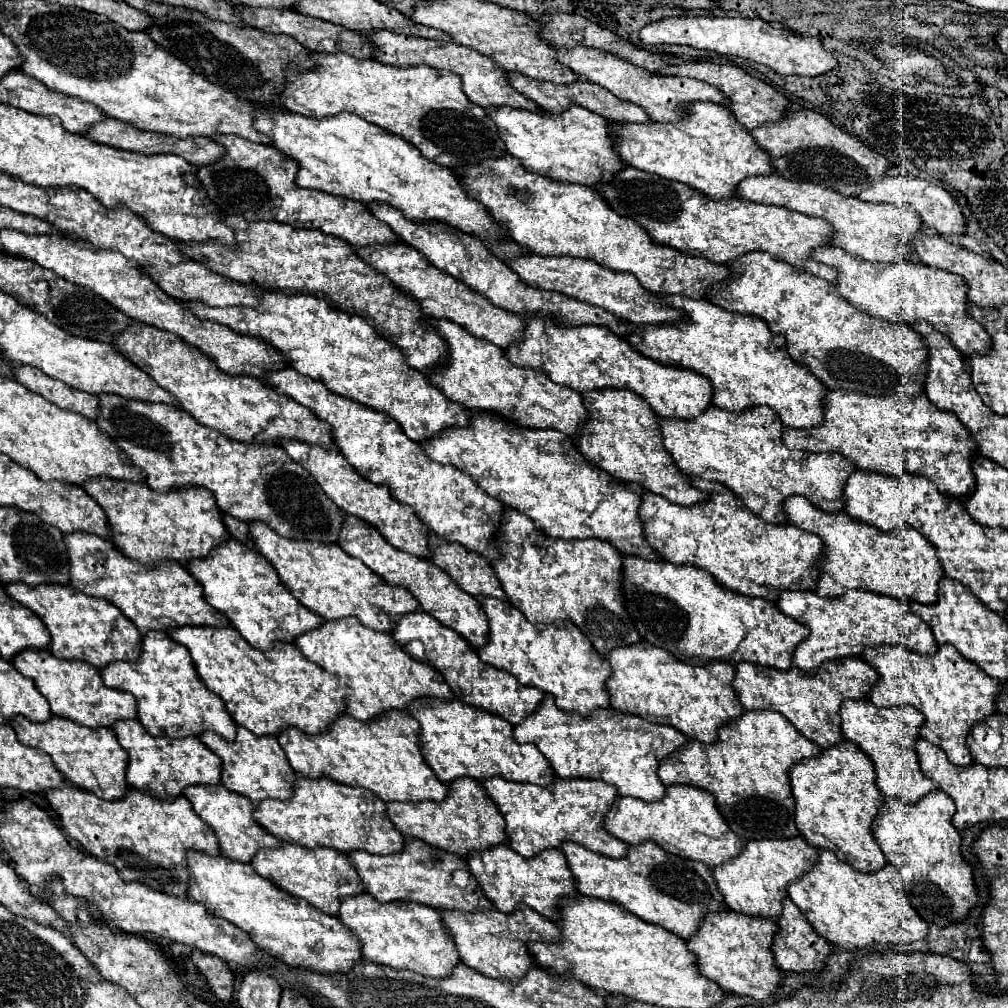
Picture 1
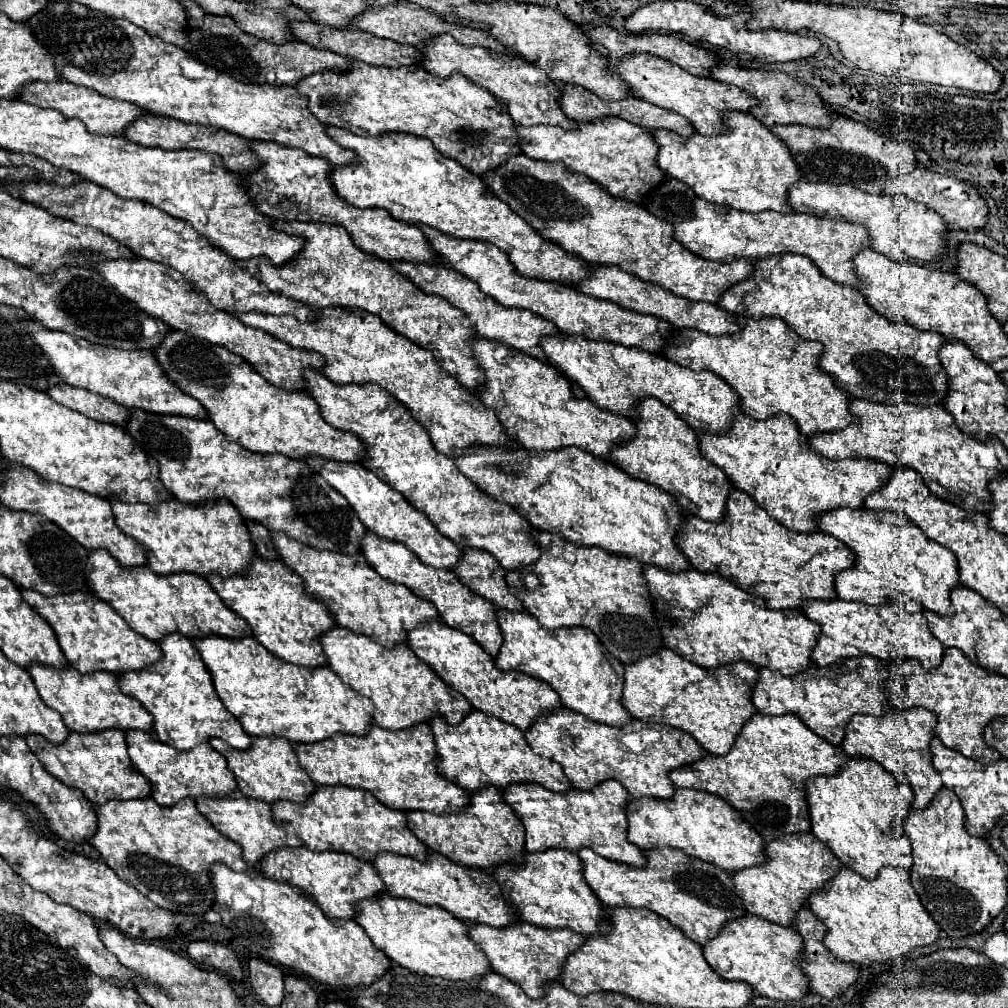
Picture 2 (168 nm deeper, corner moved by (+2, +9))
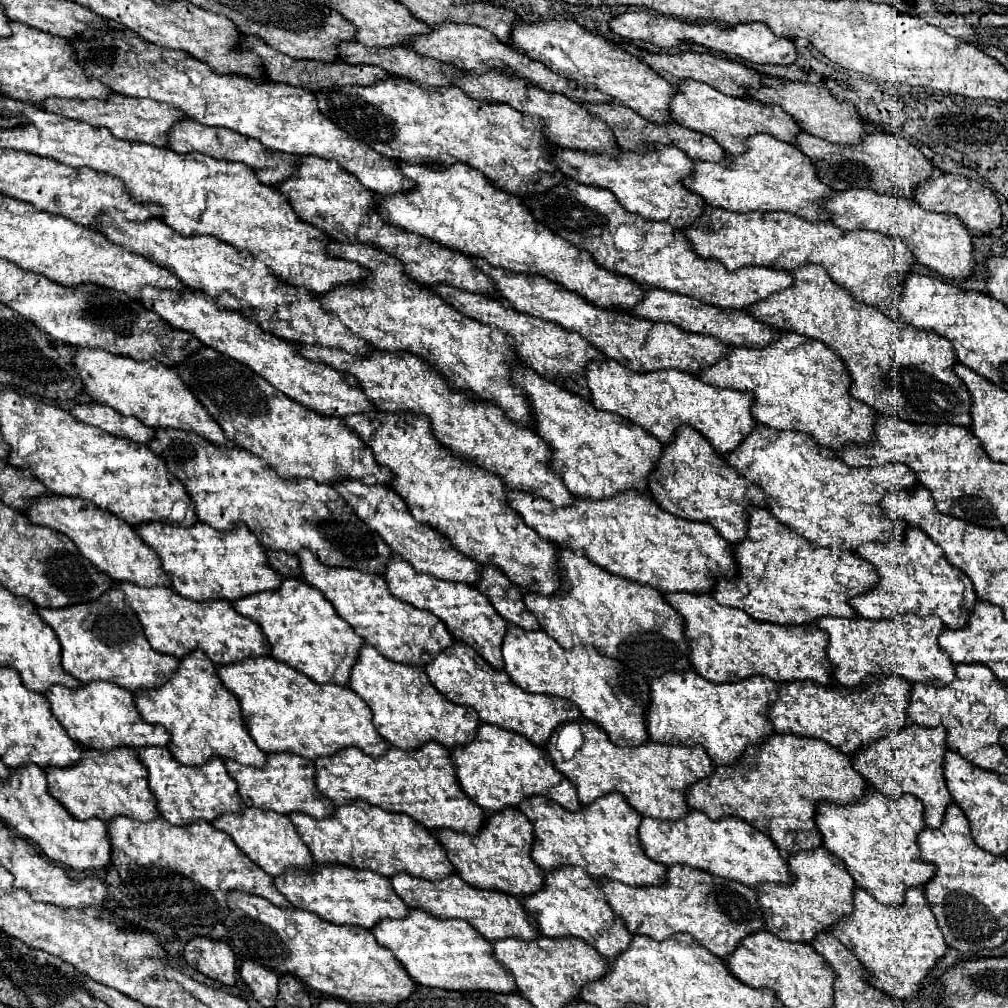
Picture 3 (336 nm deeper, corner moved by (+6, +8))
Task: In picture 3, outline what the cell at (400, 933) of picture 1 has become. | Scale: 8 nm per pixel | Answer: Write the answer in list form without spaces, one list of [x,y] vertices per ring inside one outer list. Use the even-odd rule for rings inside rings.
[[[409,910],[405,918],[383,920],[371,932],[381,946],[397,956],[409,976],[421,986],[449,992],[517,992],[509,970],[497,964],[491,942],[479,936],[465,920],[439,920],[423,910]]]

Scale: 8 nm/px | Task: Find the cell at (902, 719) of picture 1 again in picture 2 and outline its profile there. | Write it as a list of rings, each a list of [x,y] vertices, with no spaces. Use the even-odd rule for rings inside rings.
[[[913,707],[905,711],[889,711],[885,715],[853,715],[845,739],[843,739],[843,751],[847,755],[859,755],[859,757],[869,757],[883,765],[891,775],[895,777],[905,777],[915,793],[911,807],[913,809],[923,809],[929,805],[933,795],[943,787],[941,775],[933,769],[931,765],[931,751],[929,743],[935,737],[933,727],[937,723],[937,717],[923,709],[923,707]]]

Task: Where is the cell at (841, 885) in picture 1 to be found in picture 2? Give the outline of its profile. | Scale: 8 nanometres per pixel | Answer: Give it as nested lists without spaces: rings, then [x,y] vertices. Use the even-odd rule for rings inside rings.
[[[841,867],[829,883],[809,897],[807,907],[827,927],[825,947],[837,959],[857,965],[897,959],[913,947],[931,945],[939,935],[937,923],[923,909],[909,883],[909,873],[897,867],[883,867],[873,881],[863,879],[849,867]]]

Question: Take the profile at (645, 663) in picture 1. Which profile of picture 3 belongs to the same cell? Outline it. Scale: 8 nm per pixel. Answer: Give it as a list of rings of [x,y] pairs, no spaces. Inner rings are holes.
[[[691,670],[691,672],[669,672],[663,678],[653,678],[649,680],[649,686],[651,686],[651,704],[647,712],[649,738],[661,744],[679,744],[679,746],[701,744],[711,756],[715,766],[735,764],[747,746],[761,744],[767,740],[767,736],[775,734],[773,724],[769,724],[767,710],[769,710],[769,704],[777,700],[779,686],[769,678],[751,676],[735,684],[713,684]]]

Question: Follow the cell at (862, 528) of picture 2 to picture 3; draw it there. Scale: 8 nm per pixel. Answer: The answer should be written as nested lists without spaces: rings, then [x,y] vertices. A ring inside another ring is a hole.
[[[913,526],[907,528],[901,544],[861,544],[857,554],[869,560],[881,576],[877,588],[849,600],[855,612],[863,618],[883,620],[899,614],[919,614],[921,608],[927,608],[927,612],[939,616],[947,628],[961,628],[965,616],[969,616],[977,602],[971,580],[945,560],[941,548],[933,544],[925,532]]]

